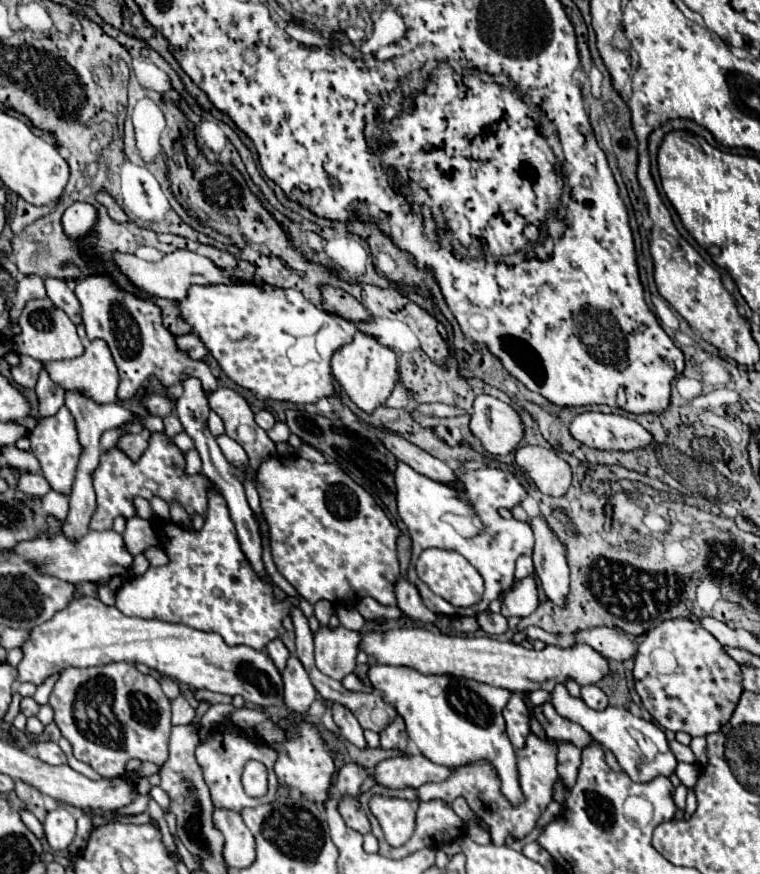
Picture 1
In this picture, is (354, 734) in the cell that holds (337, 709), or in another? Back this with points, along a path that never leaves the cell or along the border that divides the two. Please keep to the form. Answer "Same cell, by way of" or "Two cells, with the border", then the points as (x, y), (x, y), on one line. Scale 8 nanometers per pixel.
Same cell, by way of (353, 734)

